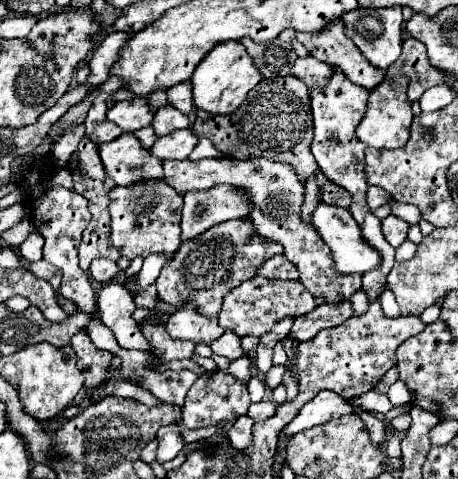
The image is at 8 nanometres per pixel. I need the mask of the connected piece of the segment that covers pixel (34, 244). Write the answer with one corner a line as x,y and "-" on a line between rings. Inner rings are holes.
33,231
21,245
19,245
19,251
21,251
21,257
25,259
25,261
29,261
29,263
33,263
33,261
39,261
43,255
41,255
41,249
43,249
43,237
37,233
37,231

